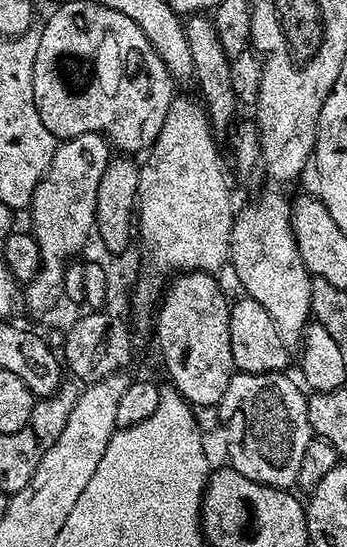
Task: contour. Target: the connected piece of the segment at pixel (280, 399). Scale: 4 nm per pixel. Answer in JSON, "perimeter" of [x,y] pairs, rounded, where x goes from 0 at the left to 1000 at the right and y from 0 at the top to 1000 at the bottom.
{"perimeter":[[[674,680],[671,691],[654,700],[654,715],[643,715],[637,739],[622,746],[634,762],[634,790],[648,790],[648,821],[660,826],[657,848],[669,857],[749,887],[841,896],[856,883],[873,824],[885,824],[885,810],[905,797],[905,788],[885,766],[885,726],[870,706],[821,687],[833,686],[818,680]]]}

